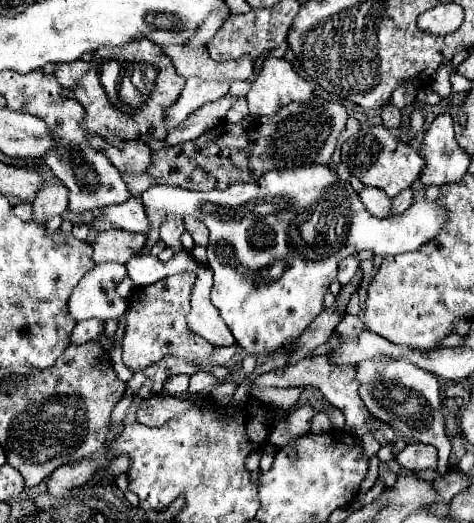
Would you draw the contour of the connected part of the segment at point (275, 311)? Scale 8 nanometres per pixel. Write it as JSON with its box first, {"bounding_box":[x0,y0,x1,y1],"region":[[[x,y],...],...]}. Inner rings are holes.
{"bounding_box":[138,164,446,354],"region":[[[312,164],[294,170],[266,172],[252,184],[234,184],[226,190],[196,192],[178,186],[150,186],[146,194],[138,196],[146,206],[146,216],[154,234],[148,238],[148,246],[154,246],[160,238],[160,224],[164,218],[184,220],[188,216],[202,220],[210,230],[208,266],[214,272],[214,286],[210,300],[218,308],[222,320],[234,334],[236,342],[248,354],[270,354],[282,348],[286,342],[298,338],[304,328],[324,310],[322,300],[328,286],[336,280],[338,264],[362,250],[370,250],[376,256],[402,254],[418,250],[424,242],[430,242],[446,220],[444,208],[434,200],[416,200],[410,210],[398,216],[374,218],[368,214],[350,182],[342,182],[328,166]]]}

